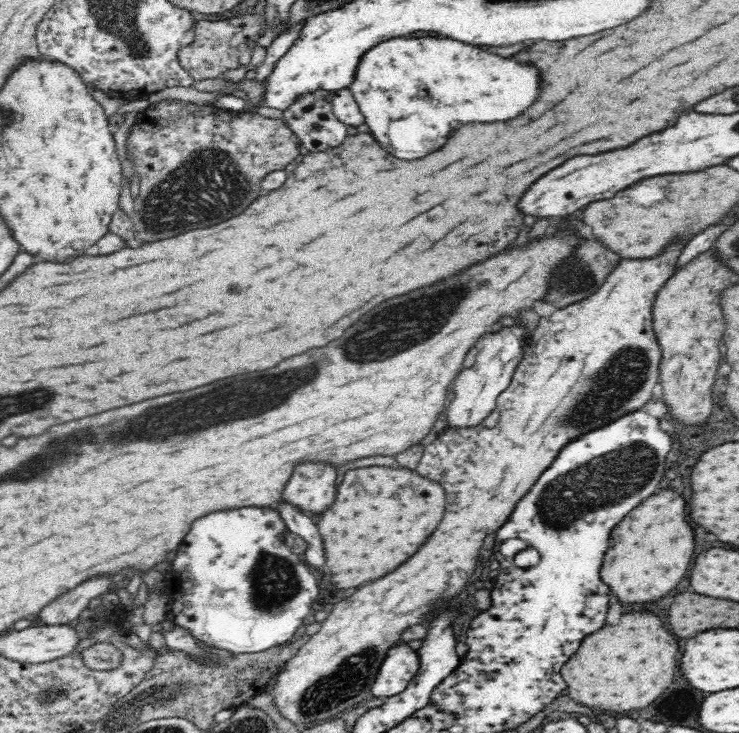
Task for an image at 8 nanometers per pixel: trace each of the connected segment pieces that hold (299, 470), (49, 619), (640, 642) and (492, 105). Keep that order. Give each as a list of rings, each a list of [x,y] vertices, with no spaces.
[[[298,462],[286,484],[284,498],[307,513],[322,512],[336,498],[336,478],[338,466],[330,462]]]
[[[110,574],[88,578],[82,584],[78,584],[74,590],[66,592],[58,600],[54,600],[50,606],[46,606],[40,612],[40,622],[38,620],[36,622],[46,625],[62,625],[69,620],[74,620],[80,616],[82,610],[88,608],[92,598],[107,593],[110,586],[112,586]]]
[[[630,610],[620,616],[616,624],[606,624],[598,628],[596,632],[588,634],[578,652],[565,662],[566,666],[562,668],[562,676],[568,684],[568,694],[576,702],[586,704],[594,710],[616,710],[616,712],[628,712],[628,710],[638,710],[654,702],[664,688],[674,680],[676,668],[678,668],[678,642],[672,632],[664,626],[662,618],[650,610]]]
[[[394,38],[362,56],[349,89],[376,142],[394,158],[418,160],[440,150],[462,124],[504,122],[526,112],[540,98],[542,76],[534,62],[502,58],[450,38]]]

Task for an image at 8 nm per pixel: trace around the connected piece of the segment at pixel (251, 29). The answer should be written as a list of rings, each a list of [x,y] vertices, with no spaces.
[[[244,14],[230,20],[198,20],[194,24],[194,42],[189,46],[182,47],[177,52],[180,66],[190,74],[196,82],[202,80],[214,80],[214,78],[225,78],[224,74],[230,70],[238,70],[242,64],[238,61],[238,46],[240,44],[255,45],[263,35],[262,22],[256,14]]]

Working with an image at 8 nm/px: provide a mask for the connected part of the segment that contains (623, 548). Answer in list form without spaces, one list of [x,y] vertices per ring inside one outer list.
[[[662,488],[638,504],[610,532],[602,560],[602,580],[622,602],[648,602],[664,596],[688,572],[696,534],[688,522],[686,498],[672,488]]]

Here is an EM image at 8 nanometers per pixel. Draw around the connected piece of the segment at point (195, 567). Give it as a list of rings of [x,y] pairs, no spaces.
[[[246,506],[198,518],[180,544],[171,571],[164,574],[165,590],[170,596],[167,619],[188,628],[196,639],[231,653],[257,653],[290,641],[298,626],[304,624],[304,618],[313,613],[312,603],[319,588],[316,575],[284,542],[287,531],[285,521],[274,506]]]

